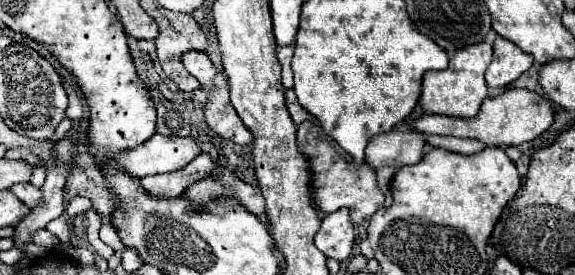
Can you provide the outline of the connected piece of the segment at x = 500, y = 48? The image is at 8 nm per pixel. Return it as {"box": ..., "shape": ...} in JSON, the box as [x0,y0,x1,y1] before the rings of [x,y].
{"box":[485,35,531,87],"shape":[[[497,35],[493,41],[493,61],[487,67],[485,81],[489,87],[507,87],[531,65],[531,55],[523,53],[515,43]]]}

